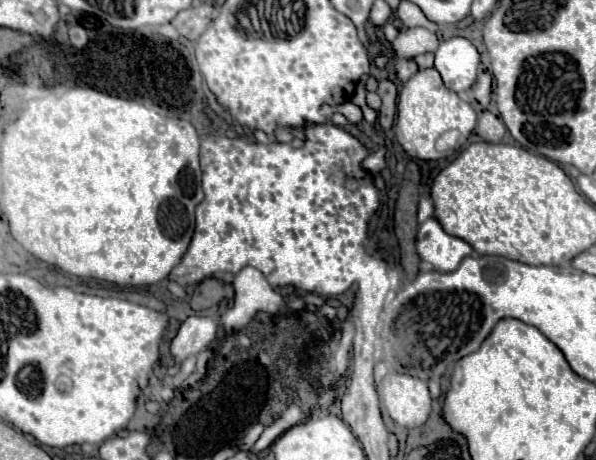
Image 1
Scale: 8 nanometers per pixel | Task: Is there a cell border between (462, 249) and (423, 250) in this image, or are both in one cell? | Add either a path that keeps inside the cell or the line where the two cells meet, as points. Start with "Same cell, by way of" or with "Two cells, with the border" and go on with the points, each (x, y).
Same cell, by way of (449, 264)

